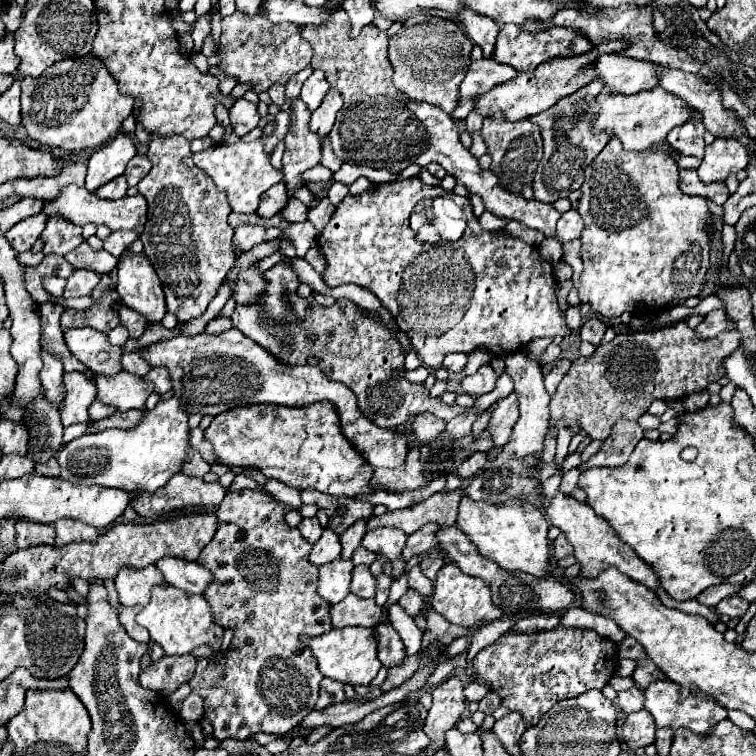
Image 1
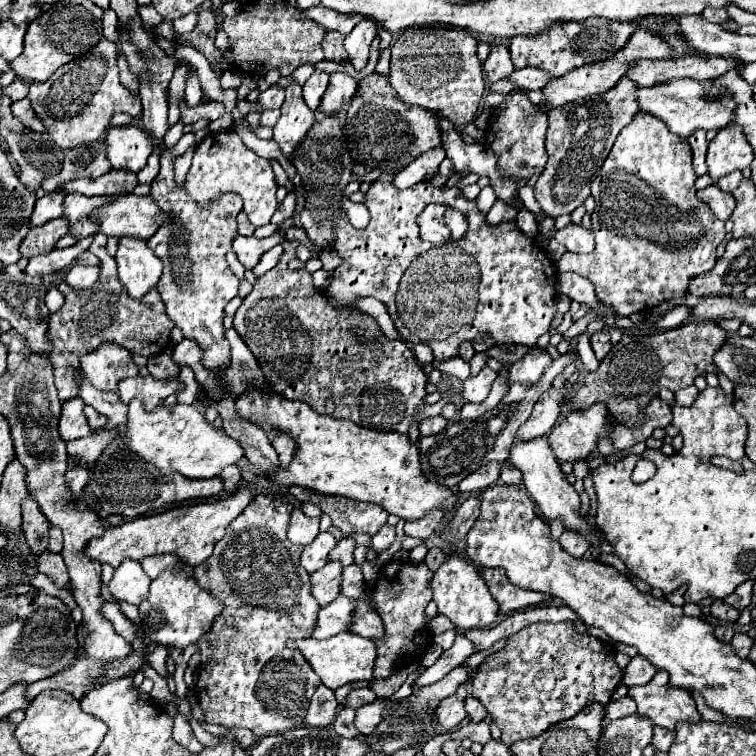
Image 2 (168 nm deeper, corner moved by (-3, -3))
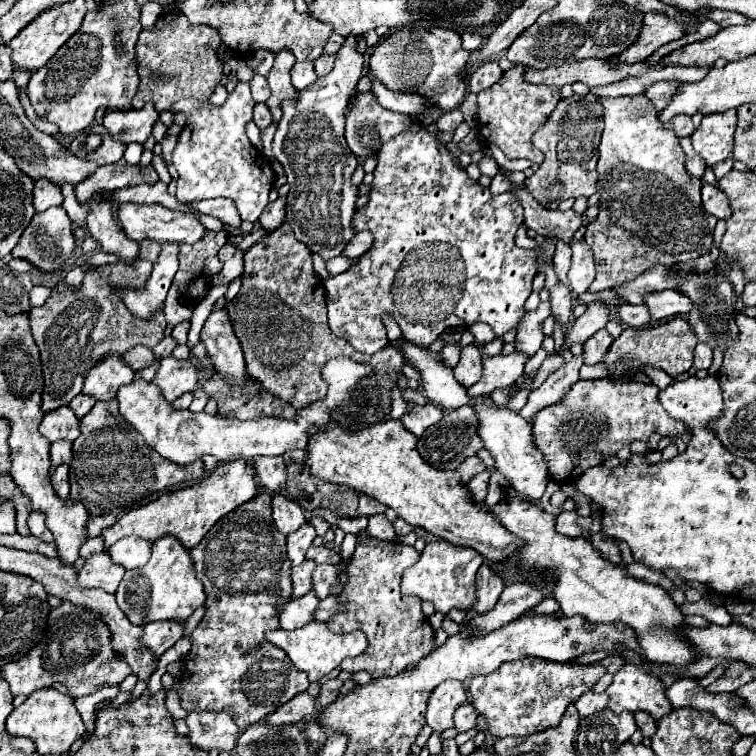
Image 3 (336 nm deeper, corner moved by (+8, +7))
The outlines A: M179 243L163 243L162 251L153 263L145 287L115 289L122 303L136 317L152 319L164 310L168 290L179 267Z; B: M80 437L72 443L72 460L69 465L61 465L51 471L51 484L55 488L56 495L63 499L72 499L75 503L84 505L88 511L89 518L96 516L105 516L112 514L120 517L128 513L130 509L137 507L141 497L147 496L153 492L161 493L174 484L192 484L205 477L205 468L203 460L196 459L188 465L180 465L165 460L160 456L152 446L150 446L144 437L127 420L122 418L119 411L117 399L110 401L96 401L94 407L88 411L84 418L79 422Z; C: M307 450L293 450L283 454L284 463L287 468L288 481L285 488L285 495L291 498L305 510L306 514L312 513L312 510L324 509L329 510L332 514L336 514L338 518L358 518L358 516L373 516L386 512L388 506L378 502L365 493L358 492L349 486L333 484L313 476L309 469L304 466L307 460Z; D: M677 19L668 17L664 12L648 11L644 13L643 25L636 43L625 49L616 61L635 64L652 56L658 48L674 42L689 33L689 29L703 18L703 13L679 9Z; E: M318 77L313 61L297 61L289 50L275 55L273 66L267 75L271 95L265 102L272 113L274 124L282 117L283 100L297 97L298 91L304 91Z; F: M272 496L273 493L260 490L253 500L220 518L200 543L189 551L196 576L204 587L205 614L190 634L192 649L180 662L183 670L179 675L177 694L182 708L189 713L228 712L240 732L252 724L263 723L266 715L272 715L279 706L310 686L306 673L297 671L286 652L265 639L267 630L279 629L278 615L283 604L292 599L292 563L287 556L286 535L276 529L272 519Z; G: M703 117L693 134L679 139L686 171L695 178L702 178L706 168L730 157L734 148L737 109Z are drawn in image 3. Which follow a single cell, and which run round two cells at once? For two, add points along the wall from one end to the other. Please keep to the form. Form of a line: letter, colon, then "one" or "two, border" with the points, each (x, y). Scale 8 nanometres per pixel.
A: one
B: two, border (69, 465), (68, 482), (69, 498)
C: one
D: one
E: two, border (296, 60), (291, 67), (290, 80), (297, 91)
F: one
G: two, border (689, 137), (693, 150), (708, 166)

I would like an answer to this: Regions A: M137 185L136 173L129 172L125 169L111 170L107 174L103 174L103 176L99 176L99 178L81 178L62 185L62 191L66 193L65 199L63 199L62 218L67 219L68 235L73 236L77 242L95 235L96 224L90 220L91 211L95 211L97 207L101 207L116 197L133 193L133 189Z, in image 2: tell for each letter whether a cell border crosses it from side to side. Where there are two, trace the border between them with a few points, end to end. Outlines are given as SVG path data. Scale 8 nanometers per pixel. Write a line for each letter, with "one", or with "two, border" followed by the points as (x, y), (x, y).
A: two, border (66, 193), (78, 192), (87, 197), (114, 197)

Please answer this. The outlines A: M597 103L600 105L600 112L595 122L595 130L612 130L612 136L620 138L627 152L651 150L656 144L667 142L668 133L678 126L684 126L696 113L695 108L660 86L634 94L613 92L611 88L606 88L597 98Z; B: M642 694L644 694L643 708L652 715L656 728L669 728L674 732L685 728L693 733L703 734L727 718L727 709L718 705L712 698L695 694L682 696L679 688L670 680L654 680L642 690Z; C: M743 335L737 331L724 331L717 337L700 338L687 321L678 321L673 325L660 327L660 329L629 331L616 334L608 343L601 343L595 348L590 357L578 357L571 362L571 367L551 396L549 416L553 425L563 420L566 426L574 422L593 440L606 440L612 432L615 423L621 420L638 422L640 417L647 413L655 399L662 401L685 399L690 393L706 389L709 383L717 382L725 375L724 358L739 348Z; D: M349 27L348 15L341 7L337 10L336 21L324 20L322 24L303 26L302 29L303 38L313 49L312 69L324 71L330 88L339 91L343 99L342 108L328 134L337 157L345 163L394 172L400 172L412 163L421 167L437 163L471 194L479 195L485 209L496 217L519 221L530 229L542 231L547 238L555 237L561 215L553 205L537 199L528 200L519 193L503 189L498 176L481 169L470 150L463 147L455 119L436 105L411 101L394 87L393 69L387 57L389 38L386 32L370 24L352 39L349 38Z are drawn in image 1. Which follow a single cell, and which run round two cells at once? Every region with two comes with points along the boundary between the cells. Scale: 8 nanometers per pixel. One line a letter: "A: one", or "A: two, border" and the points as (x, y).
A: one
B: one
C: one
D: one

